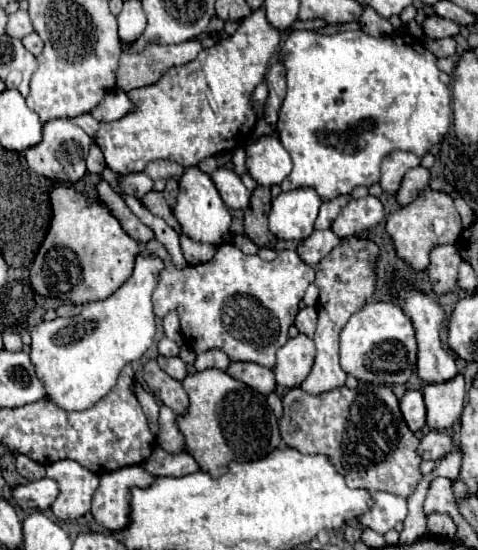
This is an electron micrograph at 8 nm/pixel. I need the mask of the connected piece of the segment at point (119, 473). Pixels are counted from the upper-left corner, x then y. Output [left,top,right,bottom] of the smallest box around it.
[91,465,157,533]

